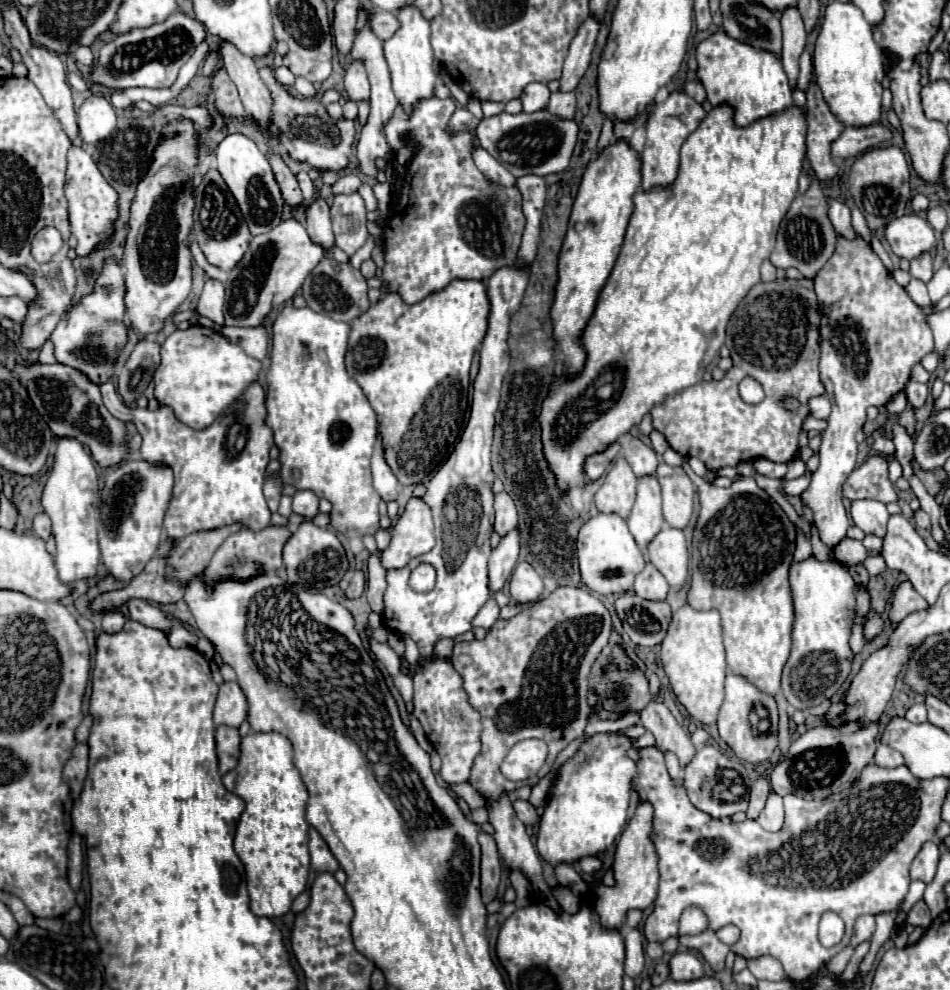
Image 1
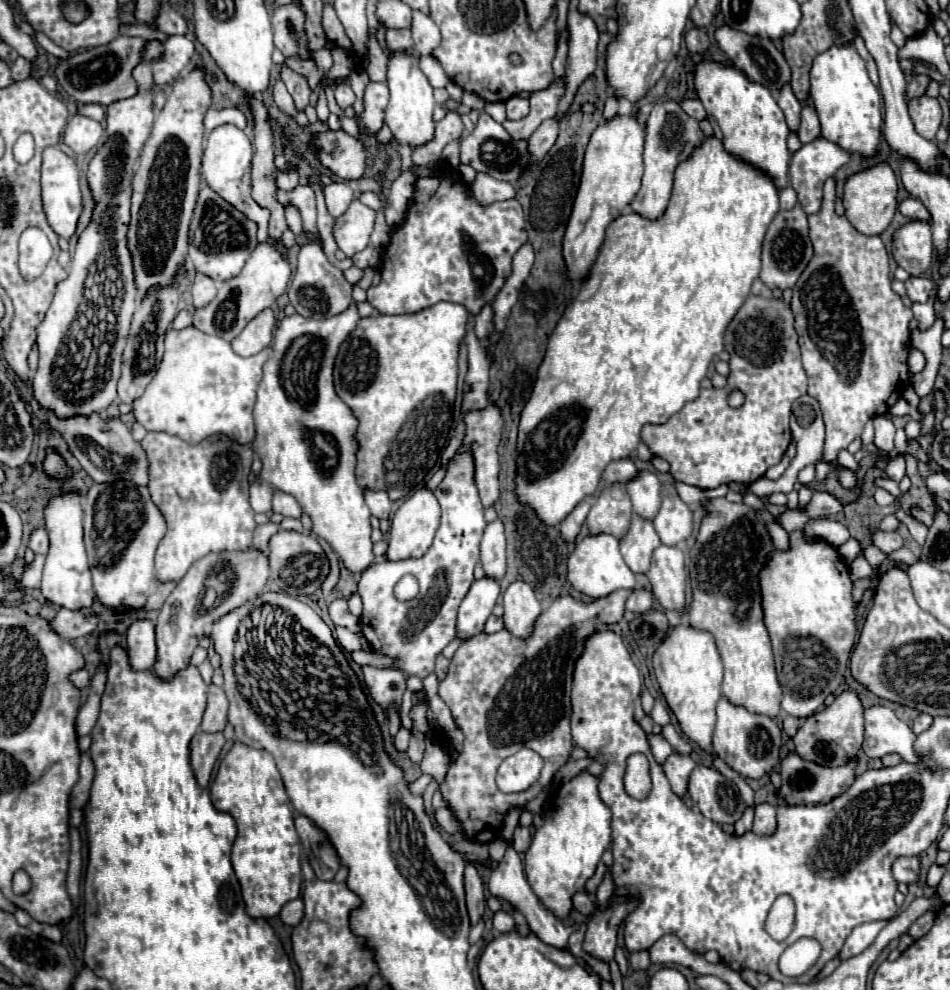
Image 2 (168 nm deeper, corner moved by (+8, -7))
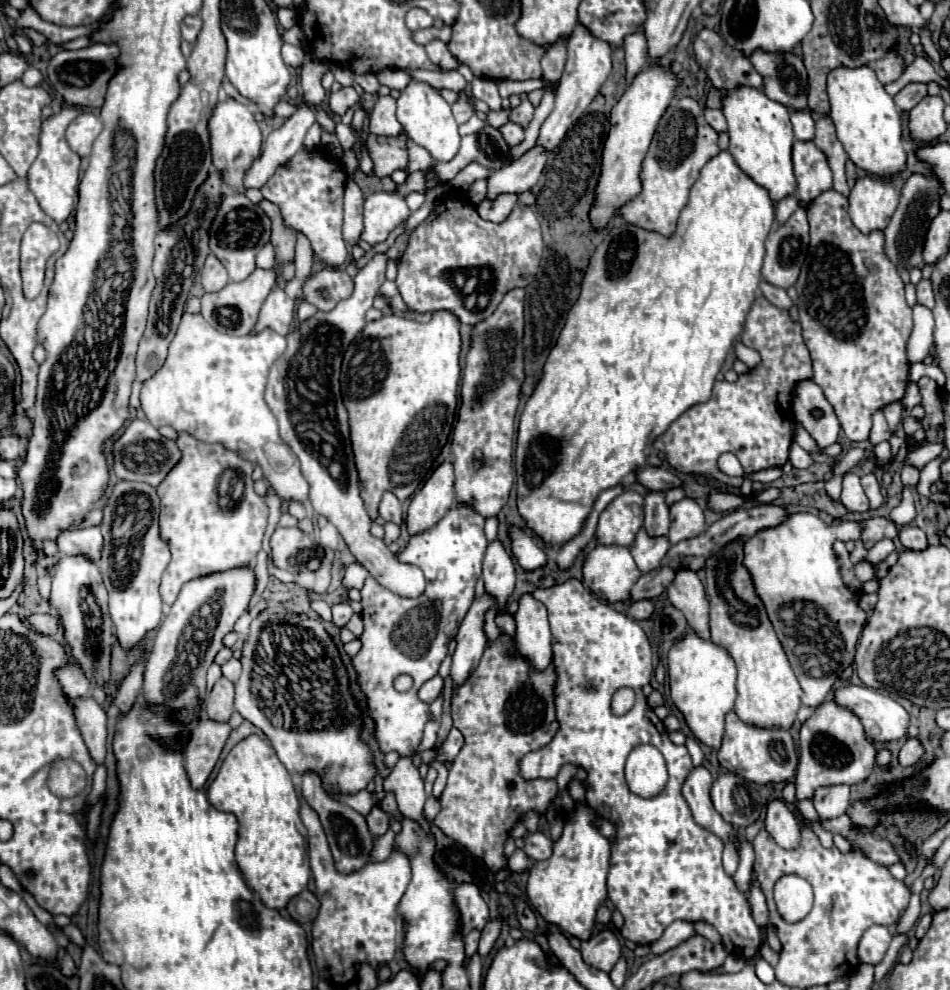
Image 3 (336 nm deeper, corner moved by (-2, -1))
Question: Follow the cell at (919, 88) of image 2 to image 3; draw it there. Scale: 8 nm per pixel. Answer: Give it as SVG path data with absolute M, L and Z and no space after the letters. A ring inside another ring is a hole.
M908 83L896 97L896 105L900 111L910 111L922 97L928 95L928 87L926 83Z

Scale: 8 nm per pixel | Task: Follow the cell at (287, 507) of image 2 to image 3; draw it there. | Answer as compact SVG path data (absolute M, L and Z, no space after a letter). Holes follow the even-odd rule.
M184 313L178 333L170 345L168 359L162 369L144 381L142 385L142 411L146 419L154 427L170 425L176 431L186 431L204 443L222 443L224 447L238 451L244 459L258 463L264 471L268 483L276 489L276 493L286 501L298 501L302 505L308 503L308 483L300 473L298 459L290 447L278 435L278 421L264 401L264 387L268 381L268 369L286 351L286 339L274 331L262 331L262 335L246 335L246 337L230 337L226 333L216 331L202 315Z

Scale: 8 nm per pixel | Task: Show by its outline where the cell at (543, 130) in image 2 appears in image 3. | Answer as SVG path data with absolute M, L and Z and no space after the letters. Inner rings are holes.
M534 145L528 149L522 157L518 157L508 167L502 167L502 171L494 171L488 177L488 199L494 199L494 195L500 193L524 193L540 179L546 159L550 155L550 149L542 145Z

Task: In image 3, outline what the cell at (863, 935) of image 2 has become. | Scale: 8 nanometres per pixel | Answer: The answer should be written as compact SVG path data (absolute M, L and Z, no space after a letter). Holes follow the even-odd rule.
M872 925L858 943L858 961L878 965L892 941L890 929L884 925Z

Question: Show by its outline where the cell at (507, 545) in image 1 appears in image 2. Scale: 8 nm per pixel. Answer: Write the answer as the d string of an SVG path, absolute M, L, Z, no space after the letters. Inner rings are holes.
M484 577L472 583L458 611L458 623L456 623L458 639L472 637L472 633L484 631L484 623L492 615L498 595L500 595L500 585L494 579Z

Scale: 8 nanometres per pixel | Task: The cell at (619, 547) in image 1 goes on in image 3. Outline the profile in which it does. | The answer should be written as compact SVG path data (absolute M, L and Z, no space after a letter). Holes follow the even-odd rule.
M596 545L584 561L584 583L608 603L626 601L630 587L642 575L628 547Z

